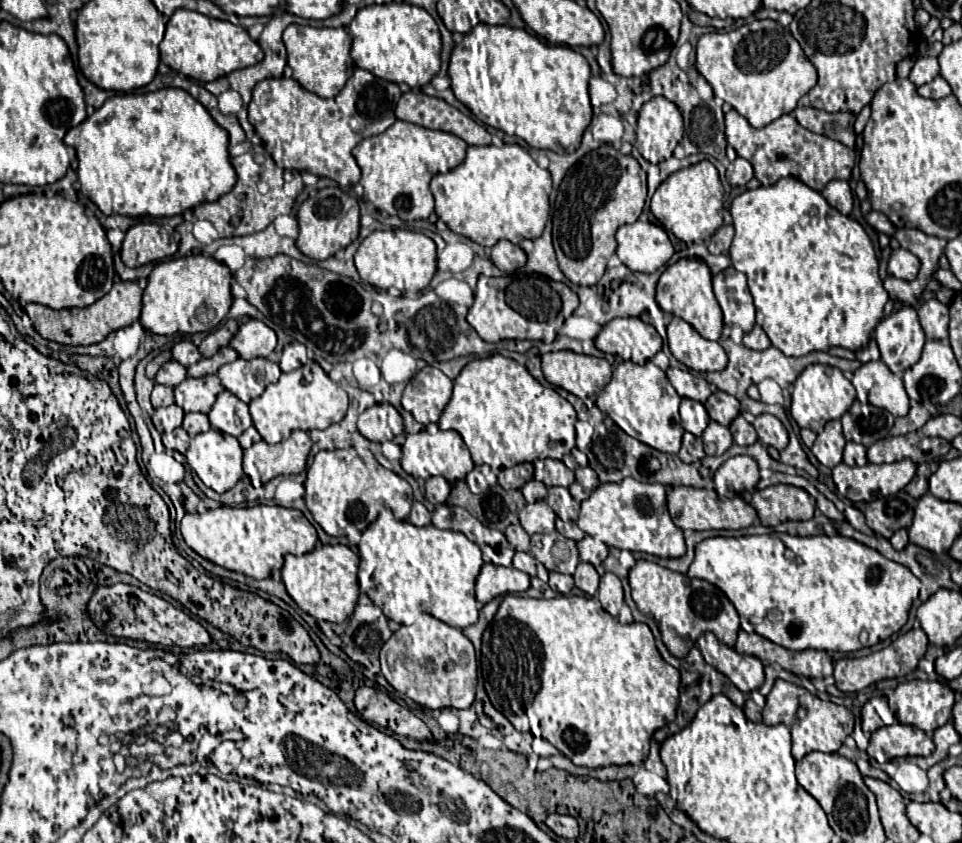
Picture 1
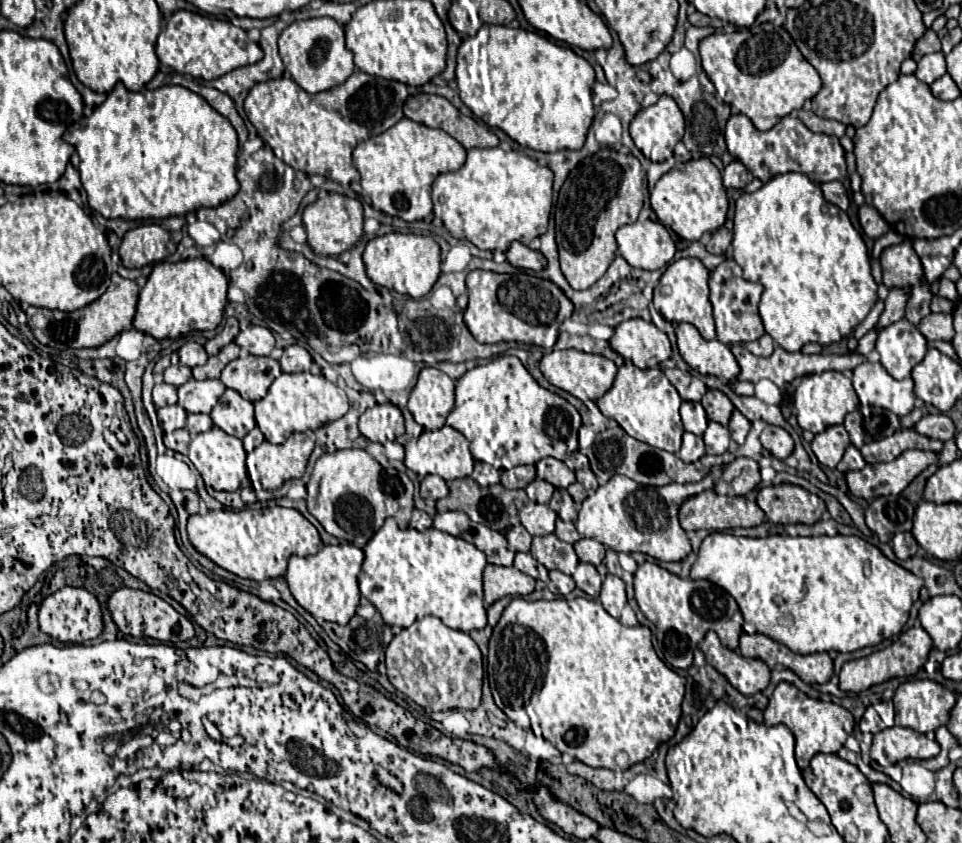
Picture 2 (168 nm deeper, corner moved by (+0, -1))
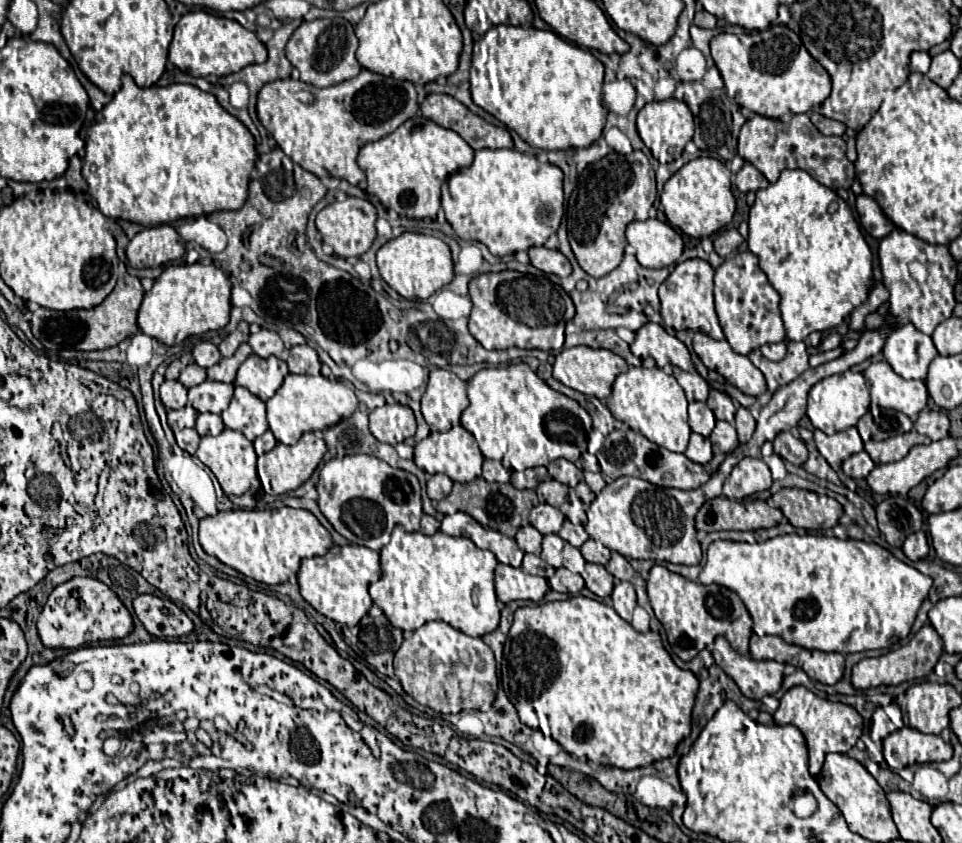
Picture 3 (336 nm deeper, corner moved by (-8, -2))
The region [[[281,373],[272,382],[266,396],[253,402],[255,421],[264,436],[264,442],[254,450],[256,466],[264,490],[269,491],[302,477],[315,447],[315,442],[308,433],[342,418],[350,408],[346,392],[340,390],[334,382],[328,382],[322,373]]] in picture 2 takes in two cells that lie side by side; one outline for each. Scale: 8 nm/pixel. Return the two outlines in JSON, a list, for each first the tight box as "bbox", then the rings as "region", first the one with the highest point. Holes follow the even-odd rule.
[{"bbox":[253,373,350,444],"region":[[[281,373],[272,382],[266,396],[253,402],[257,427],[270,444],[283,444],[293,433],[311,433],[348,413],[350,406],[346,392],[340,390],[334,382],[328,382],[322,373]]]},{"bbox":[256,433,315,490],"region":[[[293,433],[283,444],[270,444],[264,439],[256,447],[256,466],[264,490],[276,490],[285,482],[300,479],[308,464],[315,442],[308,433]]]}]

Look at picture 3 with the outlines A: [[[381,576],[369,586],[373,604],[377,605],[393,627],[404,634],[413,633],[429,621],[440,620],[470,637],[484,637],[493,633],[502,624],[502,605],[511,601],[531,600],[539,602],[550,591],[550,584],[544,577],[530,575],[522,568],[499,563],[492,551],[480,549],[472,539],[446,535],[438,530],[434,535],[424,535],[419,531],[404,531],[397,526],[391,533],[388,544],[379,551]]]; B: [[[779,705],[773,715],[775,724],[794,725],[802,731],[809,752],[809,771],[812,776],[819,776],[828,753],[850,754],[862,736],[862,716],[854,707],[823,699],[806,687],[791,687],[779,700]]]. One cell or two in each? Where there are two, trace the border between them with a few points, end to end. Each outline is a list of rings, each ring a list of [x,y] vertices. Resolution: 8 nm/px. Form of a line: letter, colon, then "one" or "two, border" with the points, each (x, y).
A: two, border (498, 562), (494, 569), (494, 589), (501, 605)
B: one

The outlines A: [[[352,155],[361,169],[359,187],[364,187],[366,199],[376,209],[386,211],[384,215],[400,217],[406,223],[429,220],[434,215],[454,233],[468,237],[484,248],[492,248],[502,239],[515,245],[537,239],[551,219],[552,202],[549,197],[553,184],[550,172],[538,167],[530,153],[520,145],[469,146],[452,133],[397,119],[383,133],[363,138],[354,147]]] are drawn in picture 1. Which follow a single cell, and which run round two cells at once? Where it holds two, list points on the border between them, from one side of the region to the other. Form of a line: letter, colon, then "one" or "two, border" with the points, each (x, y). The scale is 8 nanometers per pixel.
A: two, border (469, 146), (465, 157), (456, 166), (437, 173), (429, 181), (433, 214)

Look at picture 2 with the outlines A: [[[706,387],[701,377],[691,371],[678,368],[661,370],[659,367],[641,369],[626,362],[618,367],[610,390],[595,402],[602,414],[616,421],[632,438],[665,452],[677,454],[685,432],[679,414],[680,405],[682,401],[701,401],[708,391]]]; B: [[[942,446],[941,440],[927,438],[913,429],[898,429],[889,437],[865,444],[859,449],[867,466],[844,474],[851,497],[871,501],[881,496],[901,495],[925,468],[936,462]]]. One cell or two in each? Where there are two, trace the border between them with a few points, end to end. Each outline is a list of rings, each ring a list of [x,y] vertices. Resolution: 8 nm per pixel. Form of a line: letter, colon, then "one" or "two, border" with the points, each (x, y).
A: two, border (663, 370), (663, 374), (682, 400)
B: two, border (936, 453), (925, 449), (912, 448), (906, 449), (891, 461), (867, 464)

